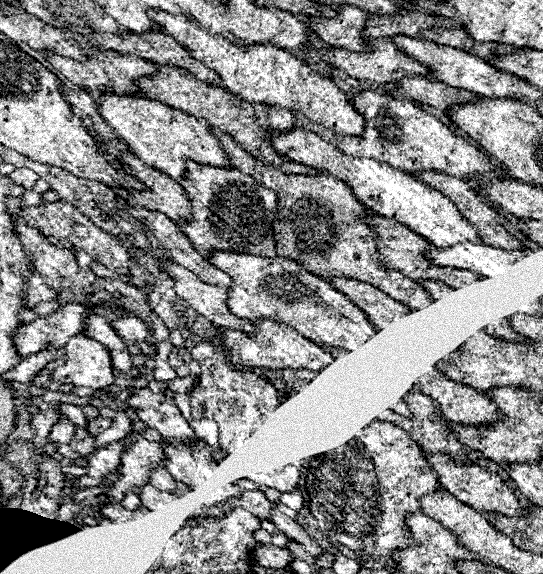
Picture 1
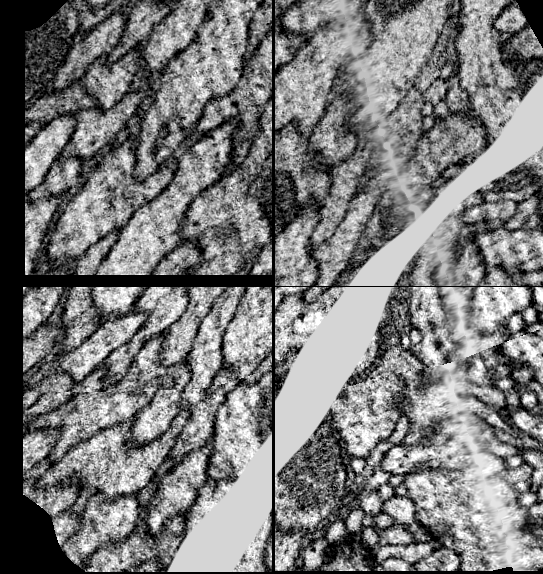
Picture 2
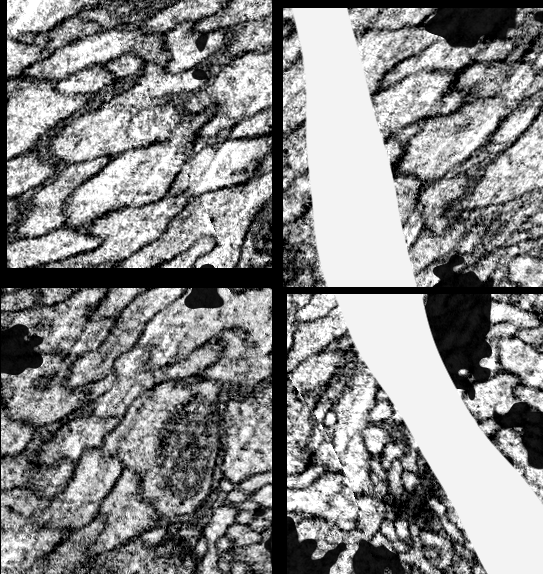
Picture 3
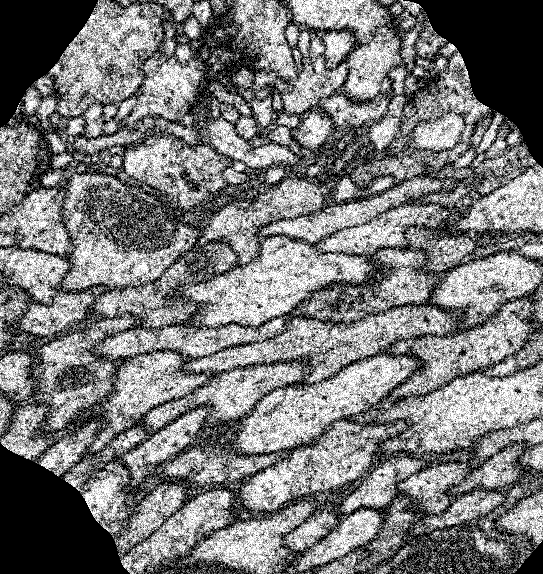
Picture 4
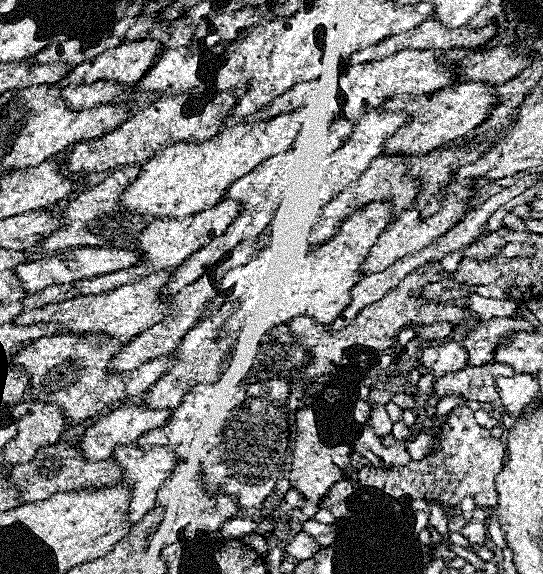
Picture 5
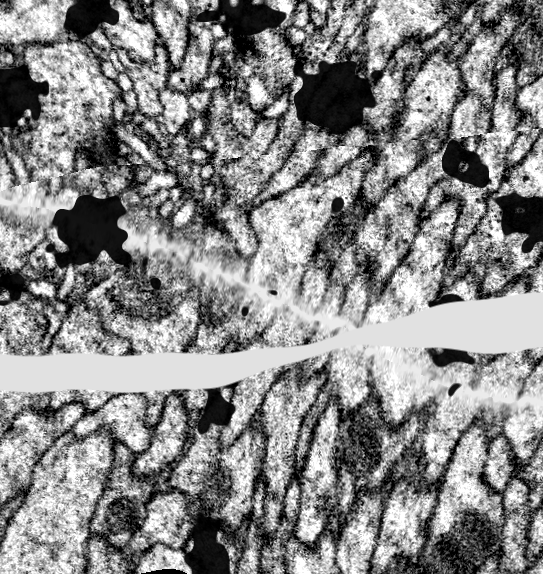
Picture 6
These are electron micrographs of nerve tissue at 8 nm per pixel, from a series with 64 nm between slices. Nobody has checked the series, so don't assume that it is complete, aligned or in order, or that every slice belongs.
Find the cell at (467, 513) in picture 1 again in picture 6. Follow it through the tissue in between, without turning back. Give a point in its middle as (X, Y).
(125, 414)

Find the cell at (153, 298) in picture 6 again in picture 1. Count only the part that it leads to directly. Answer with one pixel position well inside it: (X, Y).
(364, 479)

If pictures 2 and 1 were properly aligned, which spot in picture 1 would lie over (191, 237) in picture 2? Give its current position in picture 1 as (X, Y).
(343, 208)

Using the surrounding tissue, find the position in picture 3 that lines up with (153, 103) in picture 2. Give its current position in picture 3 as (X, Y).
(201, 93)

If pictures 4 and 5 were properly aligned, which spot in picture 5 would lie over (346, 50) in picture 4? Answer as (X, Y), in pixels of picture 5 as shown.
(518, 379)

